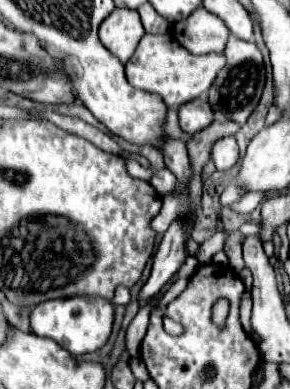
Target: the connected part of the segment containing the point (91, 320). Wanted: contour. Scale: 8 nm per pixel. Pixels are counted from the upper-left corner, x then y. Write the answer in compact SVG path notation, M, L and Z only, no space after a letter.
M73 295L69 299L51 299L49 303L41 303L31 313L31 329L39 337L53 339L71 355L93 353L101 349L113 329L113 313L115 307L111 301L89 295Z

